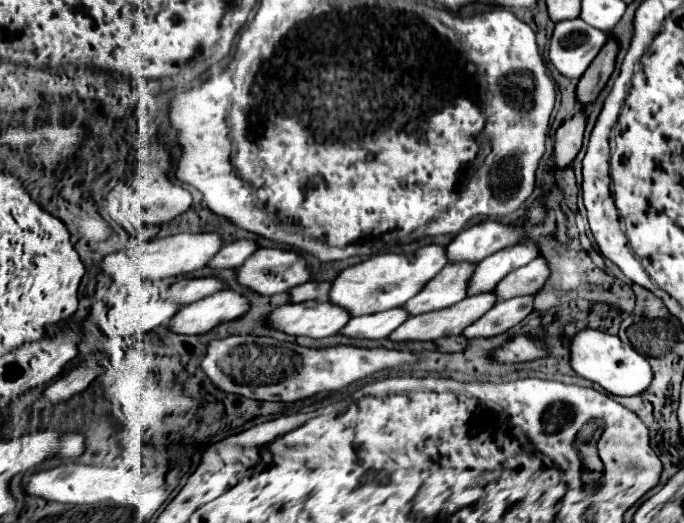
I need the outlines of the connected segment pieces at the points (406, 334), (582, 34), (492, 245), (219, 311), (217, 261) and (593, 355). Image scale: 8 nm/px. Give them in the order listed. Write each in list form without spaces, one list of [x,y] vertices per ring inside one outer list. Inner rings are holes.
[[[495,294],[467,296],[451,308],[439,312],[427,312],[423,316],[411,316],[395,332],[391,332],[391,342],[427,342],[443,336],[459,336],[463,328],[479,320],[487,310],[495,306]]]
[[[581,18],[557,22],[551,36],[549,60],[563,76],[581,78],[607,38],[605,32],[591,28]]]
[[[487,220],[483,224],[471,226],[455,236],[455,240],[447,246],[447,262],[449,264],[479,264],[487,256],[515,244],[515,236],[519,236],[519,228],[503,226],[499,222]]]
[[[221,290],[213,296],[201,298],[193,304],[183,306],[169,322],[169,330],[175,334],[205,334],[211,328],[235,320],[247,312],[249,302],[241,292]]]
[[[237,240],[231,244],[225,244],[209,262],[207,266],[213,270],[225,270],[225,268],[237,268],[251,256],[251,252],[257,250],[257,244],[251,240]]]
[[[585,328],[577,332],[571,340],[569,356],[571,356],[571,368],[579,376],[599,384],[609,394],[635,396],[635,394],[641,394],[653,380],[651,366],[639,352],[635,352],[631,346],[623,346],[619,336],[611,336],[601,330]]]

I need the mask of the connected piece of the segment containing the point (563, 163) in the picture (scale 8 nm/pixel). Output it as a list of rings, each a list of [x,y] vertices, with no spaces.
[[[579,112],[565,122],[557,132],[555,132],[555,148],[553,148],[553,158],[555,164],[553,168],[567,168],[577,152],[581,150],[581,142],[583,142],[583,130],[585,130],[585,112]]]

